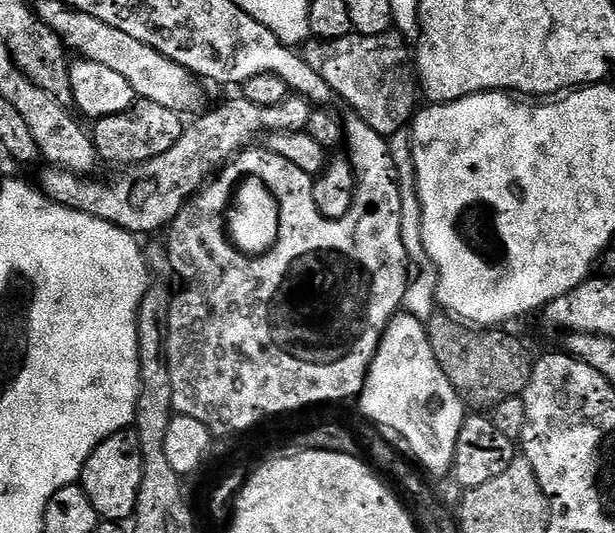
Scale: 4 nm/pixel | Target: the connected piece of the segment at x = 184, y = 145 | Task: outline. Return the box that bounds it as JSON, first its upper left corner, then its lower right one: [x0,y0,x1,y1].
[38,95,312,234]

